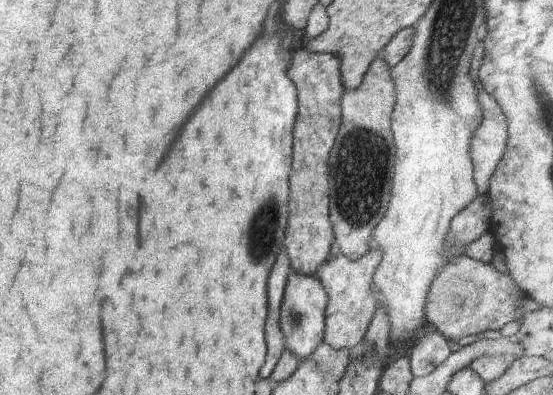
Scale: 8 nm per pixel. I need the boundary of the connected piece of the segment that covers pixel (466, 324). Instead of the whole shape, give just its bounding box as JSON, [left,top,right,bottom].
[425,255,524,341]

